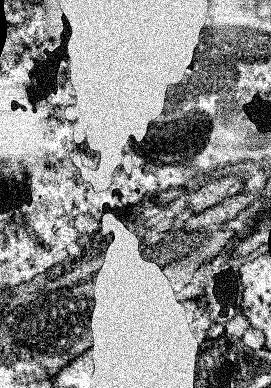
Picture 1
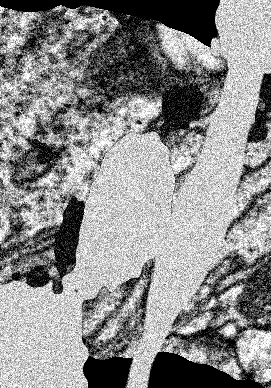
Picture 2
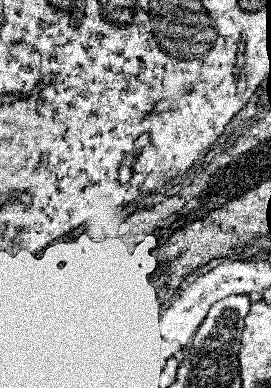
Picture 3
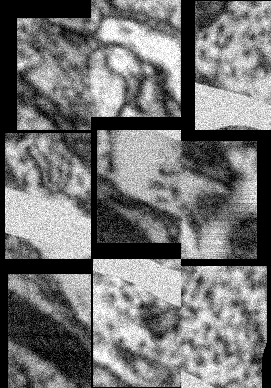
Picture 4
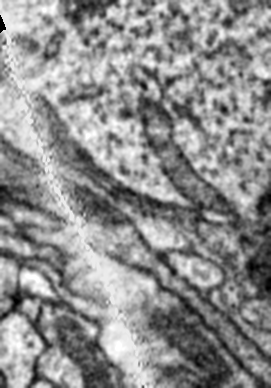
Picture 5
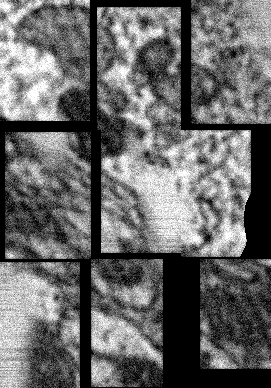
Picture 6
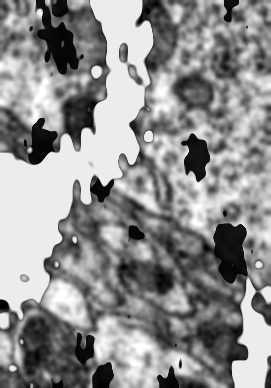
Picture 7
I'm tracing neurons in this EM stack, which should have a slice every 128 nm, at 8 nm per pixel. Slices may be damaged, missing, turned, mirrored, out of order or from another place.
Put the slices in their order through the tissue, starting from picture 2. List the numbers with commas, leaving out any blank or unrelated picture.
2, 5, 4, 3, 7, 6, 1

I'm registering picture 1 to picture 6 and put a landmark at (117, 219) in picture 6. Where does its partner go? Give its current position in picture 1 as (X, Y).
(161, 226)

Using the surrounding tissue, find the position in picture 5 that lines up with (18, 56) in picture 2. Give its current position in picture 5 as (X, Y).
(242, 69)

